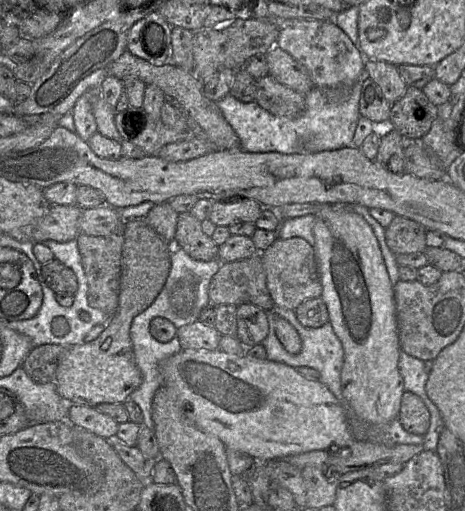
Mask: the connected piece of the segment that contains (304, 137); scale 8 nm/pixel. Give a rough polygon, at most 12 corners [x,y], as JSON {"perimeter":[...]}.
{"perimeter":[[361,78],[314,87],[295,118],[230,94],[216,102],[252,153],[353,146]]}

